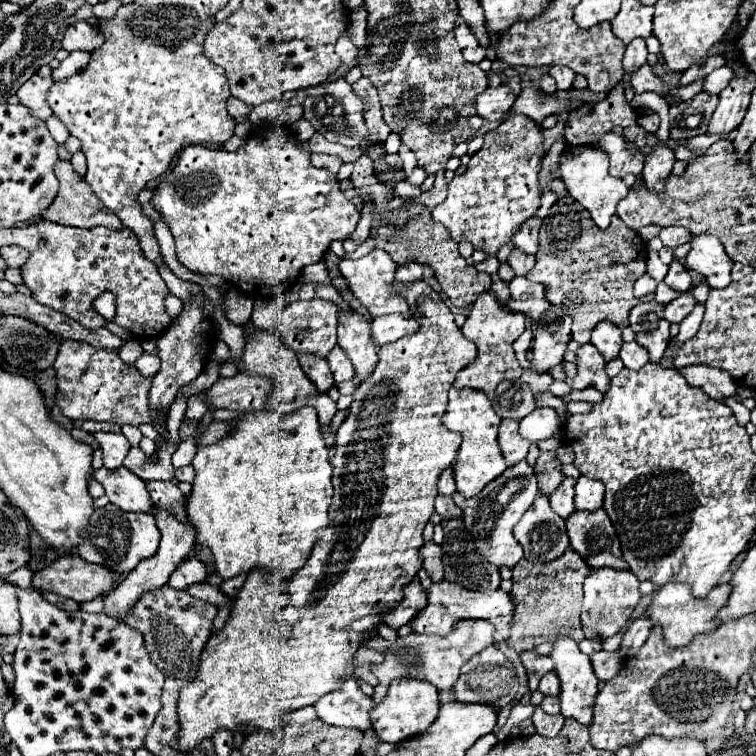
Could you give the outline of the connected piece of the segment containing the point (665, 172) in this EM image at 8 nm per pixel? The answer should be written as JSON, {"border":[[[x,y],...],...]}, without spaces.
{"border":[[[655,147],[651,155],[647,155],[645,161],[645,185],[647,189],[653,189],[655,193],[665,191],[665,181],[671,175],[675,163],[675,153],[667,147]]]}

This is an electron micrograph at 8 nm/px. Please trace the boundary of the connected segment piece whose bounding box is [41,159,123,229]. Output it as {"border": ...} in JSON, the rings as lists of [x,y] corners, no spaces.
{"border":[[[57,161],[55,167],[55,175],[59,179],[59,191],[57,197],[53,199],[53,203],[49,205],[49,209],[45,209],[45,213],[41,213],[43,219],[49,219],[53,223],[61,223],[61,225],[69,225],[69,227],[93,227],[93,225],[105,225],[111,229],[121,229],[121,221],[117,219],[115,213],[109,213],[109,209],[105,209],[105,205],[101,205],[101,199],[89,189],[89,185],[85,183],[85,179],[73,169],[71,161]]]}

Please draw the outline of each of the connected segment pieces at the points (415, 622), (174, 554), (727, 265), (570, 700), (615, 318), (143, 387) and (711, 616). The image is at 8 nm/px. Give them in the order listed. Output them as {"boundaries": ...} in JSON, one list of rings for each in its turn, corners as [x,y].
{"boundaries":[[[[441,581],[441,583],[431,585],[427,597],[429,597],[429,605],[408,623],[413,633],[447,635],[457,621],[487,619],[495,625],[495,641],[507,641],[509,639],[509,629],[511,629],[511,623],[513,623],[513,601],[511,601],[507,591],[497,589],[497,591],[481,593],[481,591],[465,589],[459,583]]],[[[157,507],[155,509],[155,519],[157,519],[157,529],[161,531],[161,543],[159,543],[159,549],[153,557],[145,559],[145,561],[139,561],[139,565],[127,575],[127,579],[123,579],[123,583],[111,591],[105,599],[105,613],[109,617],[119,617],[121,613],[127,613],[133,603],[145,593],[145,591],[153,591],[153,589],[159,589],[161,585],[167,583],[169,575],[173,573],[173,569],[191,553],[193,549],[193,543],[195,543],[195,527],[191,523],[183,523],[183,521],[177,521],[177,517],[173,517],[173,511],[171,509],[161,509]]],[[[695,235],[691,245],[693,247],[687,255],[687,267],[703,275],[711,287],[727,287],[731,283],[733,261],[721,247],[721,241],[713,235]]],[[[559,637],[555,641],[555,649],[553,649],[553,653],[549,657],[555,661],[555,673],[559,675],[559,681],[561,681],[561,693],[559,693],[561,715],[579,721],[581,725],[591,725],[591,721],[593,721],[593,705],[595,705],[595,697],[599,693],[599,687],[597,687],[599,679],[593,673],[589,655],[581,653],[573,639]]],[[[617,215],[609,229],[599,233],[577,233],[573,241],[561,241],[561,249],[539,245],[535,257],[537,263],[527,273],[527,279],[541,283],[547,293],[545,297],[553,305],[567,307],[573,317],[573,339],[579,343],[589,343],[591,331],[601,319],[615,323],[619,329],[627,327],[629,311],[643,301],[633,295],[633,283],[645,273],[647,247]]],[[[63,341],[53,363],[57,373],[57,405],[69,419],[111,421],[117,425],[155,423],[155,411],[147,403],[153,379],[141,377],[135,365],[127,365],[113,349],[95,349],[83,341]]],[[[667,583],[653,597],[653,603],[649,605],[647,615],[651,617],[651,621],[655,625],[663,627],[663,635],[665,635],[667,645],[685,647],[685,645],[689,645],[689,641],[693,641],[693,637],[697,637],[701,633],[713,633],[713,629],[717,629],[721,625],[717,621],[717,613],[721,607],[725,607],[729,593],[731,593],[731,585],[723,583],[723,585],[717,585],[705,599],[697,599],[697,597],[693,597],[689,585]]]]}

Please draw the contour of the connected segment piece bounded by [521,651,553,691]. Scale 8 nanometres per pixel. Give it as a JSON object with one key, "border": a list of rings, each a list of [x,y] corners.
{"border":[[[523,651],[523,653],[521,653],[521,661],[523,661],[523,667],[527,669],[529,689],[531,689],[531,691],[537,691],[541,677],[543,677],[545,673],[553,671],[553,661],[549,661],[549,657],[537,655],[535,651]]]}

